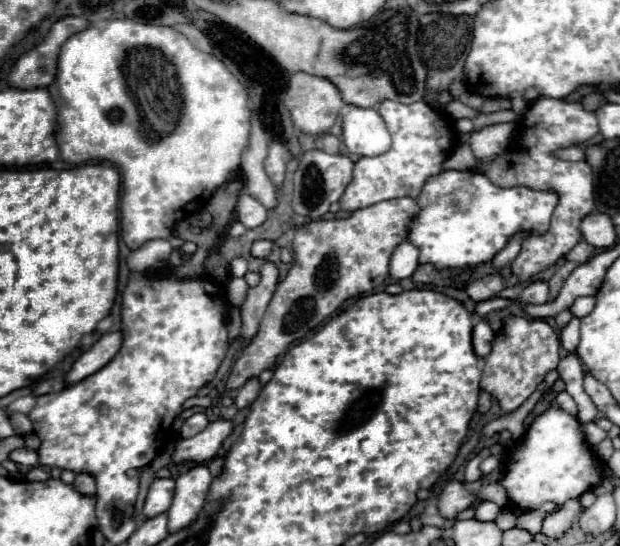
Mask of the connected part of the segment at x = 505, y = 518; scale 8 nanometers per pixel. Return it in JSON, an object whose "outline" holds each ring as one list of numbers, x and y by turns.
{"outline":[[501,508,497,518,495,518,495,524,501,528,501,530,509,530,517,524,517,516,509,510,509,508]]}

